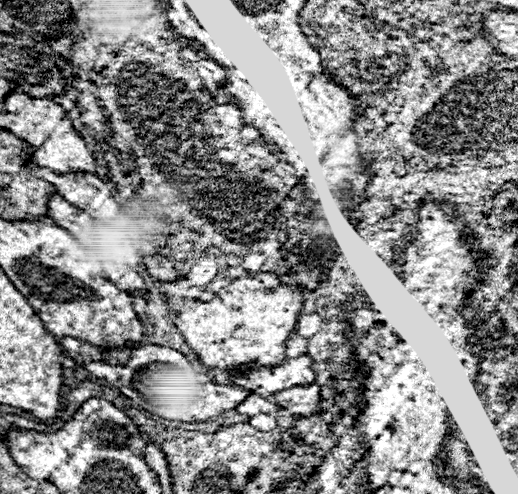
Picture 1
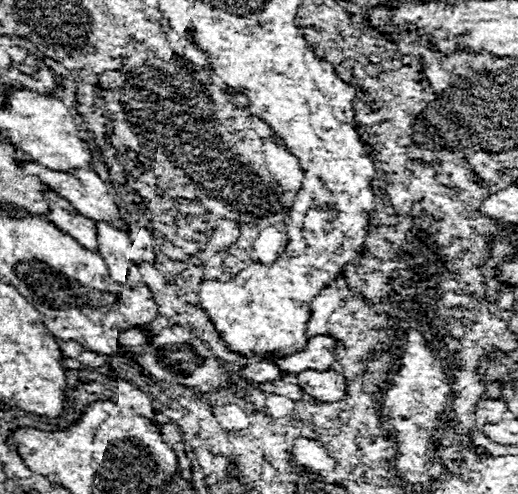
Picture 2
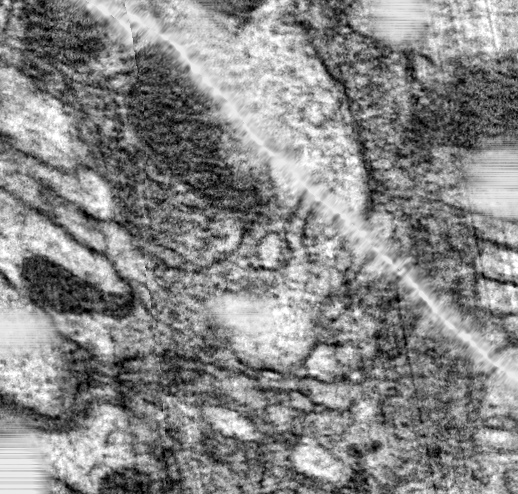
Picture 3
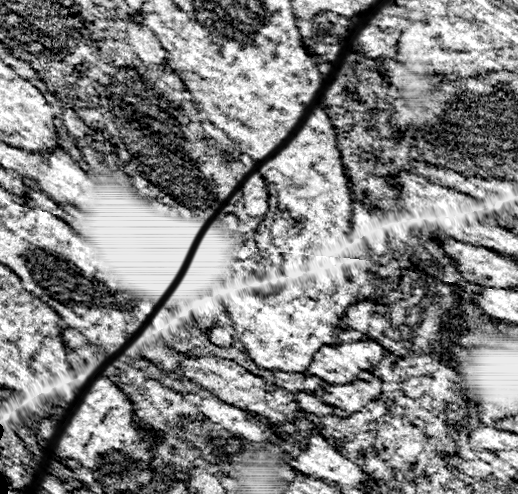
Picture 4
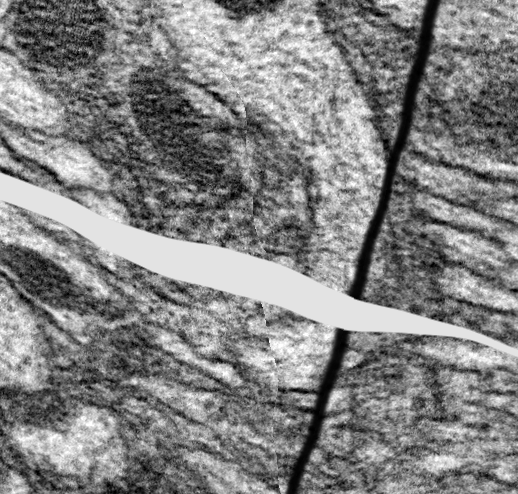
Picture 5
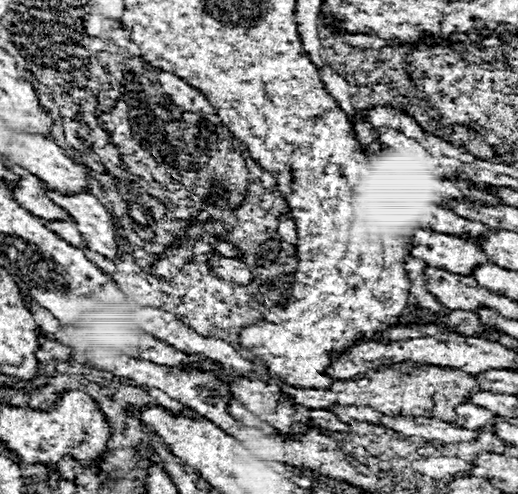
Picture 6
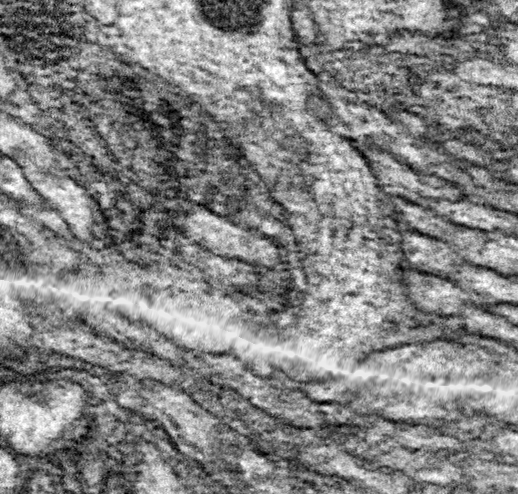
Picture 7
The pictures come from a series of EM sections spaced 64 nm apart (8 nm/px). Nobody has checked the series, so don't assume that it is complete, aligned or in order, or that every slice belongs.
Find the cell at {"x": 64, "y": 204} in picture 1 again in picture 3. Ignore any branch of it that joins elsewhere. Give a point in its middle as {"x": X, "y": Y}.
{"x": 79, "y": 225}

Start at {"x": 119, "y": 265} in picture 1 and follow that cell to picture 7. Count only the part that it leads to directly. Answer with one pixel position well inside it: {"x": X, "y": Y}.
{"x": 62, "y": 192}

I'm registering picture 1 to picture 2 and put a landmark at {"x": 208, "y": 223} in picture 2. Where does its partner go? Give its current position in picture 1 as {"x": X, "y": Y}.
{"x": 191, "y": 243}

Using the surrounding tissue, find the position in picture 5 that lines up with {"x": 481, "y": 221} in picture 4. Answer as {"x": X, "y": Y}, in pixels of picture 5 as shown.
{"x": 485, "y": 214}

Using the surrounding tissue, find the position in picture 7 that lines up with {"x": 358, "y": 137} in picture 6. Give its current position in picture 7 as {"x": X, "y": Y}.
{"x": 356, "y": 143}

